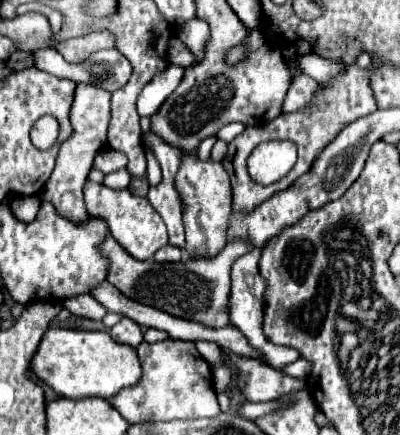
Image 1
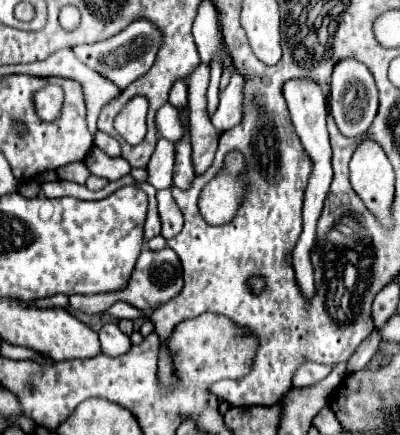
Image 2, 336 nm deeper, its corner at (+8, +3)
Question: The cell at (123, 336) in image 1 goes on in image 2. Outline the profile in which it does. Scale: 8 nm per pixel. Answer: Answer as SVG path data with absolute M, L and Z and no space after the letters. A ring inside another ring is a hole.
M106 323L102 325L102 329L98 331L100 335L100 345L102 345L102 353L116 357L116 355L124 355L130 347L132 341L128 335L124 335L116 323Z

